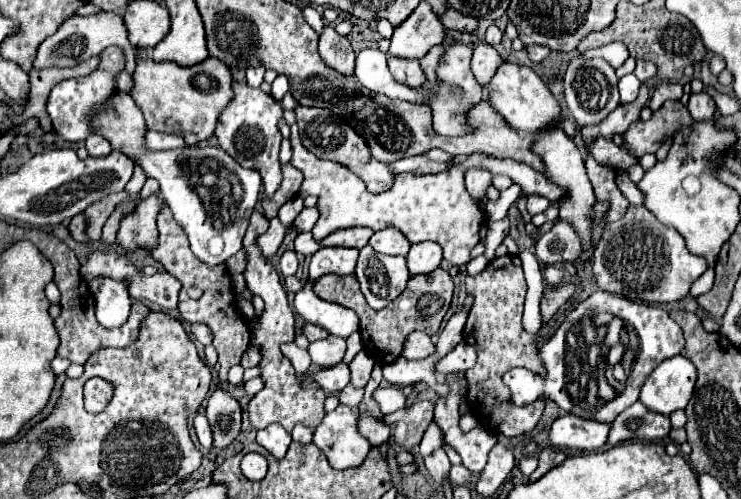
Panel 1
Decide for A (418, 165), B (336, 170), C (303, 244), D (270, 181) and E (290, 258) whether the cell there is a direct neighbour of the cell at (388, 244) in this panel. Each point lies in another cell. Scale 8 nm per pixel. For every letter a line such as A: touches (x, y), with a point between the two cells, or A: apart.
A: apart
B: touches (398, 229)
C: apart
D: apart
E: apart

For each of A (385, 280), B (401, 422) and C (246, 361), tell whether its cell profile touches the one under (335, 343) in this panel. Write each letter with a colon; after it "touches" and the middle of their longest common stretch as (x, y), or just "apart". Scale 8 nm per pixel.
A: apart
B: apart
C: apart

